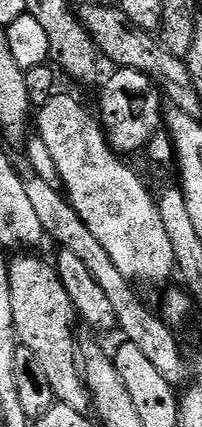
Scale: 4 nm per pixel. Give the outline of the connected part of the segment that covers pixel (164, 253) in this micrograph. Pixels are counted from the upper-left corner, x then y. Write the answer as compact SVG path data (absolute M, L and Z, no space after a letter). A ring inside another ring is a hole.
M57 92L45 106L39 107L40 119L34 126L50 148L55 167L61 174L63 193L76 210L76 215L94 232L98 244L110 252L110 260L133 284L156 286L177 273L174 244L162 224L160 208L154 194L117 155L104 137L97 115L76 98Z

